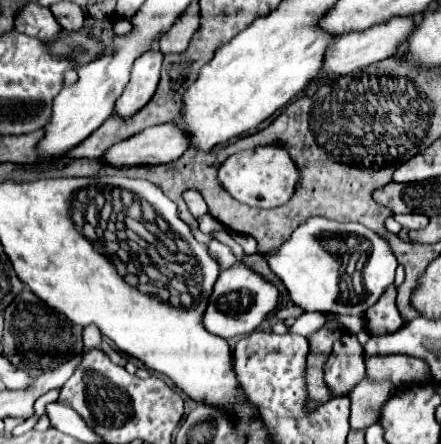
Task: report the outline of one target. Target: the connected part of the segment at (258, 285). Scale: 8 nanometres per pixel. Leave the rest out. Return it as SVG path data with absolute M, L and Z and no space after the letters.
M234 264L232 268L220 272L202 322L210 334L216 334L220 338L244 336L254 332L264 322L264 318L276 308L276 304L278 290L270 282L266 282L260 274L252 272L248 266Z

